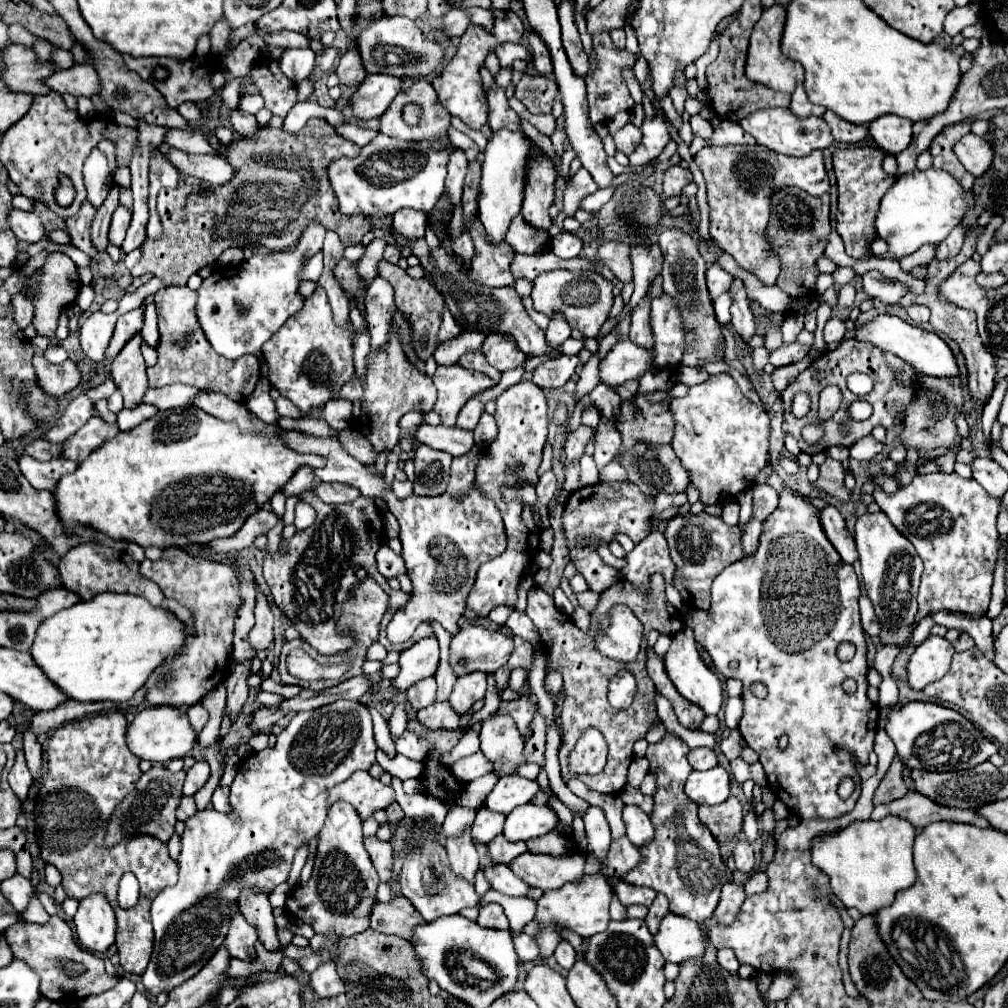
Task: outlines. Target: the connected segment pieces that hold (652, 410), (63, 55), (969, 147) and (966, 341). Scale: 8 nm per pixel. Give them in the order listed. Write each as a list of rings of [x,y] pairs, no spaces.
[[[644,396],[636,400],[638,412],[634,422],[616,422],[616,428],[622,434],[622,448],[620,452],[632,448],[634,442],[648,442],[648,444],[670,444],[674,418],[668,408],[660,404],[648,404]]]
[[[56,48],[54,52],[54,62],[58,64],[58,68],[70,68],[74,64],[74,58],[68,50],[62,50],[62,48]]]
[[[966,134],[954,146],[954,152],[972,176],[982,176],[986,170],[990,170],[990,164],[994,160],[990,142],[986,142],[984,136],[976,136],[976,134]]]
[[[978,226],[974,232],[970,232],[968,238],[964,240],[964,246],[962,246],[960,254],[958,254],[956,258],[952,258],[952,260],[936,260],[936,258],[934,258],[934,260],[928,264],[926,290],[924,290],[922,296],[918,296],[918,298],[920,298],[918,304],[928,306],[930,312],[932,312],[930,324],[932,324],[934,332],[944,332],[944,334],[948,334],[948,336],[954,338],[954,342],[960,346],[960,352],[964,354],[964,358],[966,358],[966,368],[968,368],[968,388],[970,388],[972,400],[974,400],[976,404],[980,404],[980,402],[984,402],[986,398],[992,396],[994,380],[996,380],[996,372],[998,372],[998,368],[996,368],[996,358],[994,358],[994,354],[982,344],[982,340],[980,340],[980,336],[978,336],[974,312],[962,310],[962,308],[958,308],[958,306],[954,306],[954,304],[950,304],[950,302],[940,300],[940,298],[936,296],[936,286],[948,276],[948,272],[952,272],[952,270],[956,268],[956,264],[962,264],[962,262],[966,262],[968,258],[972,258],[972,254],[976,252],[976,240],[984,234],[984,230],[986,230],[984,226]]]

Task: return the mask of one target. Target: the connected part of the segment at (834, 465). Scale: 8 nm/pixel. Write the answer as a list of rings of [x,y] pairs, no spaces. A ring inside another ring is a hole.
[[[826,458],[826,462],[820,466],[820,476],[814,482],[814,486],[820,490],[826,490],[838,500],[848,500],[850,496],[850,490],[846,490],[844,486],[844,466],[842,462],[832,458]]]

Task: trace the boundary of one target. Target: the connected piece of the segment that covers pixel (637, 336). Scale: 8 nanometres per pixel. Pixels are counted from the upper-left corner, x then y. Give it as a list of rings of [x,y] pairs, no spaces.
[[[646,296],[632,312],[630,340],[640,348],[652,350],[652,332],[650,332],[650,298]]]

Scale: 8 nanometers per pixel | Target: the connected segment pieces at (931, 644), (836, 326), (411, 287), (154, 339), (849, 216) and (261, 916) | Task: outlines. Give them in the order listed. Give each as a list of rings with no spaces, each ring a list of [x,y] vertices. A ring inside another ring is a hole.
[[[928,636],[908,660],[908,682],[914,690],[922,690],[926,684],[936,682],[950,668],[954,648],[946,638]]]
[[[830,318],[824,326],[824,340],[826,344],[832,344],[832,342],[840,342],[846,334],[846,328],[844,328],[844,320],[840,318]]]
[[[380,262],[378,264],[378,272],[382,278],[386,278],[392,286],[394,286],[394,292],[396,292],[396,306],[400,312],[406,314],[406,318],[410,320],[412,324],[412,344],[414,344],[414,350],[416,354],[422,358],[422,360],[428,360],[436,348],[436,334],[438,334],[438,328],[440,328],[440,322],[442,322],[442,306],[444,306],[444,300],[442,300],[442,294],[430,286],[424,278],[420,280],[414,280],[406,274],[406,270],[402,270],[400,266],[394,266],[394,264],[388,264],[388,262]],[[418,336],[428,336],[428,342],[426,344],[418,344]]]
[[[146,306],[144,308],[144,326],[142,326],[142,338],[148,346],[156,348],[158,346],[158,316],[156,316],[156,308],[154,306]]]
[[[850,146],[850,148],[838,148],[832,154],[834,174],[838,182],[838,212],[836,212],[836,228],[838,234],[844,240],[846,254],[852,258],[862,258],[866,254],[866,246],[870,240],[874,240],[874,216],[878,214],[878,200],[886,194],[886,190],[894,184],[894,178],[890,178],[882,170],[884,152],[880,148],[872,146]]]
[[[244,888],[238,898],[238,908],[246,916],[246,920],[258,930],[260,942],[268,950],[278,950],[280,942],[276,938],[276,926],[272,916],[272,906],[268,902],[268,894],[258,892],[254,888]]]

